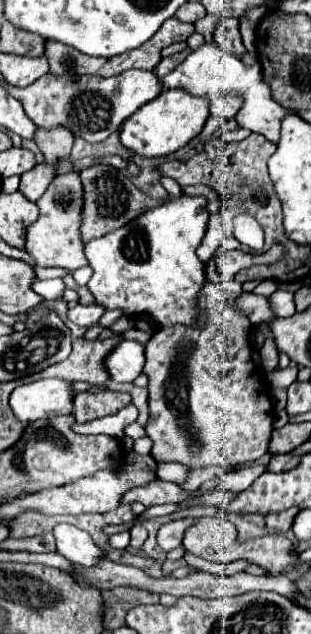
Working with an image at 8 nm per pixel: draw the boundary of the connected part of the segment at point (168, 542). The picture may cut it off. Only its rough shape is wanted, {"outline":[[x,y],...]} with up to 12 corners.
{"outline":[[173,520],[159,528],[157,544],[169,552],[181,546],[191,520]]}

